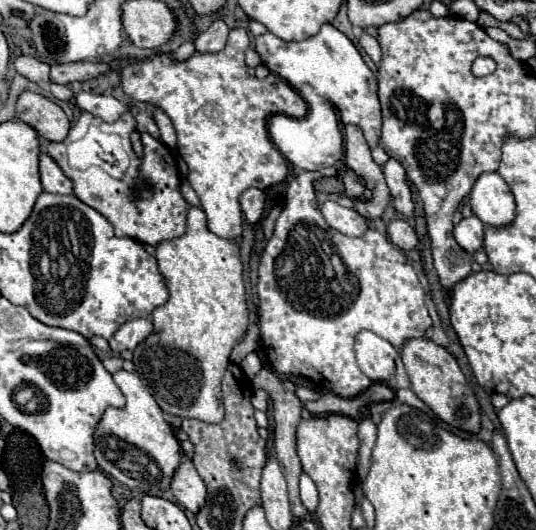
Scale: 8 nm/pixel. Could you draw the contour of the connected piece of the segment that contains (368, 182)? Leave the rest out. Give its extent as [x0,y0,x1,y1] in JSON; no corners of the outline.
[344,126,390,218]

